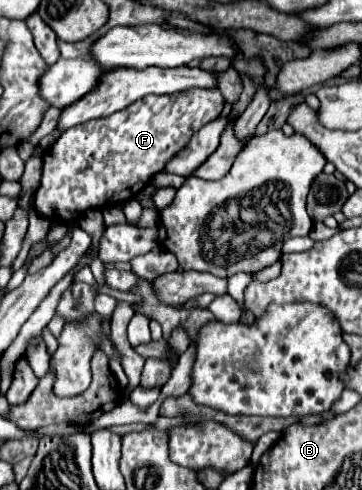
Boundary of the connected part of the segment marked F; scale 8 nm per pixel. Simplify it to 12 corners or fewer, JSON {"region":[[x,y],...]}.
{"region":[[217,87],[67,129],[33,201],[51,223],[135,199],[211,119]]}

